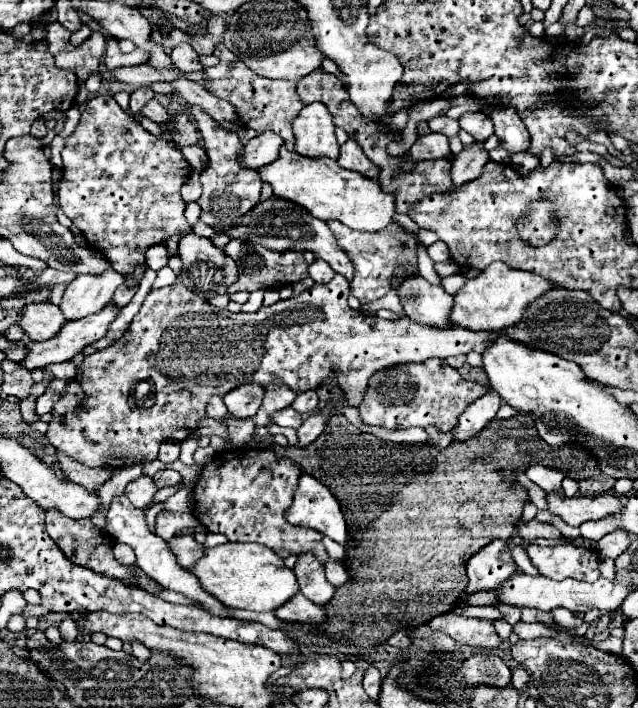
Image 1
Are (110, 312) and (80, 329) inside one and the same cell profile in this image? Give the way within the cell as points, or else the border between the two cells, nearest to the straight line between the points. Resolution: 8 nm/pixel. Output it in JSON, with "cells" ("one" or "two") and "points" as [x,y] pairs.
{"cells":"one","points":[[95,325]]}

